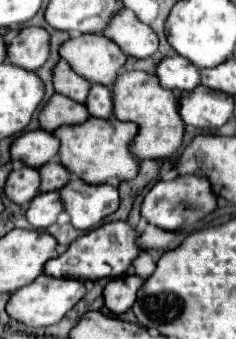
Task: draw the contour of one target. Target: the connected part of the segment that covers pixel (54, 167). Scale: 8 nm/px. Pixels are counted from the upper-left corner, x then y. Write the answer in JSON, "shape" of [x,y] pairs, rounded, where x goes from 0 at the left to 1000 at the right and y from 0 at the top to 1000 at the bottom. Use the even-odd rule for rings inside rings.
{"shape":[[[233,472],[191,484],[191,496],[165,496],[165,519],[174,519],[174,566],[258,560],[292,531],[292,507]]]}

